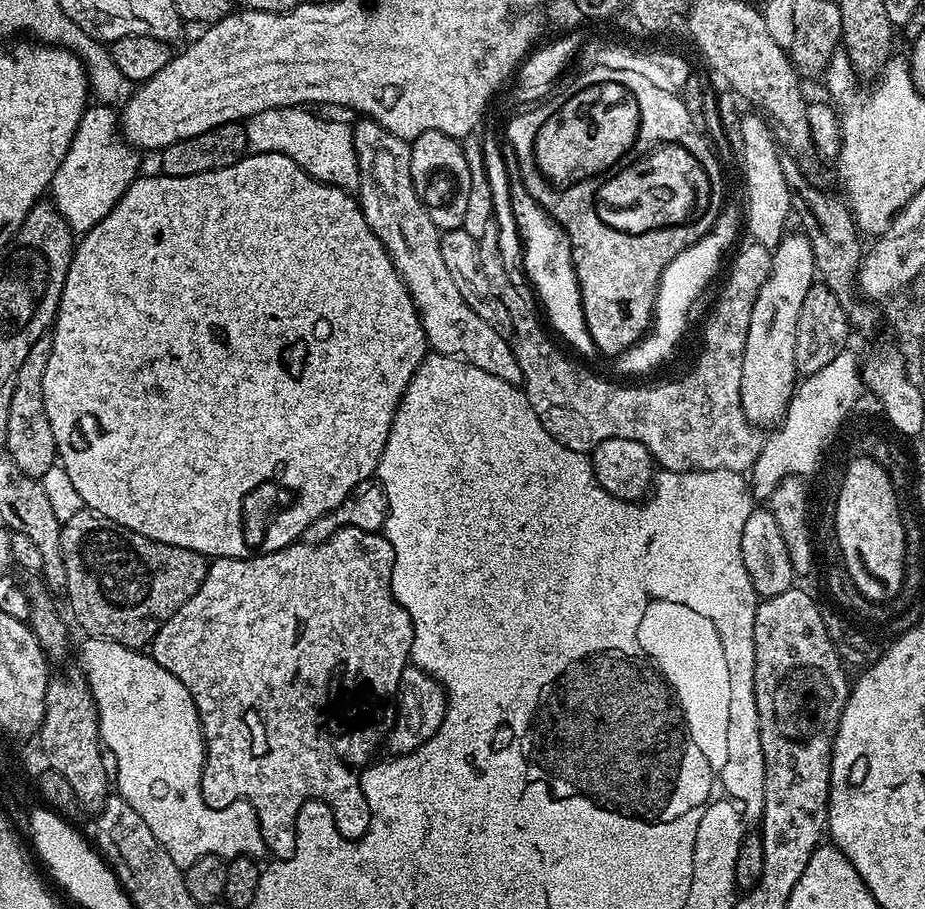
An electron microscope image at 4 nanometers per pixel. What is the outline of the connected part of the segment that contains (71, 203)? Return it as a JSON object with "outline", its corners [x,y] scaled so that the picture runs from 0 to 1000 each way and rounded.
{"outline":[[[120,118],[92,119],[54,208],[55,223],[61,226],[67,240],[71,240],[79,256],[96,255],[119,235],[135,209],[149,196],[151,172],[152,168],[134,153],[128,140],[126,124]]]}

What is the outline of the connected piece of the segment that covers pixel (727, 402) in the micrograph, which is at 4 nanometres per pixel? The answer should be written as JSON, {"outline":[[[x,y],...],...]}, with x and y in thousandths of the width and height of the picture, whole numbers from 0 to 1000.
{"outline":[[[529,134],[522,138],[519,153],[526,198],[532,209],[534,239],[533,248],[525,252],[524,260],[517,265],[519,283],[531,314],[554,348],[551,361],[552,364],[558,364],[556,386],[560,394],[560,403],[564,403],[566,413],[564,431],[571,441],[571,448],[577,451],[581,462],[586,464],[586,469],[590,469],[590,473],[600,484],[612,488],[622,497],[636,499],[659,482],[681,482],[685,486],[694,486],[694,491],[703,495],[706,507],[720,519],[808,520],[826,494],[828,483],[827,476],[822,476],[825,474],[806,460],[803,447],[802,405],[806,381],[802,378],[806,378],[811,363],[811,356],[806,354],[812,354],[815,341],[815,337],[811,337],[811,330],[804,326],[794,326],[789,332],[776,330],[774,340],[766,345],[765,358],[761,361],[761,374],[765,380],[762,381],[761,388],[754,394],[748,410],[736,418],[722,418],[719,422],[701,422],[697,427],[678,427],[675,424],[678,421],[661,422],[659,419],[626,405],[616,393],[609,392],[601,384],[602,375],[590,364],[586,352],[584,358],[582,330],[565,294],[565,270],[562,267],[559,246],[556,244],[555,228],[551,227],[547,172],[546,168],[543,169],[538,154],[538,147],[541,145],[542,149],[543,143],[542,140],[539,143],[534,135]]]}

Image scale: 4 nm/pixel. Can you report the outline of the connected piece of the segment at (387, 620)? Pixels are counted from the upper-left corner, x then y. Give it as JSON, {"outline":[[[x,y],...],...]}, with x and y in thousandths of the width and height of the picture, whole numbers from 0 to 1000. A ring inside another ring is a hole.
{"outline":[[[386,581],[365,583],[352,596],[330,598],[321,596],[311,602],[266,614],[239,612],[225,622],[225,630],[214,645],[210,658],[199,663],[171,693],[162,710],[162,721],[210,768],[212,784],[216,788],[216,801],[221,805],[221,850],[216,857],[216,872],[228,889],[243,889],[254,880],[266,880],[277,886],[277,899],[283,913],[286,934],[298,941],[303,948],[311,947],[320,934],[320,901],[322,891],[332,880],[347,880],[359,891],[363,901],[363,914],[375,924],[390,924],[398,915],[398,883],[389,867],[389,850],[403,835],[402,826],[418,815],[424,795],[428,792],[426,767],[435,746],[435,737],[442,734],[445,719],[445,681],[443,675],[424,656],[424,624],[426,605],[411,585],[392,585]]]}

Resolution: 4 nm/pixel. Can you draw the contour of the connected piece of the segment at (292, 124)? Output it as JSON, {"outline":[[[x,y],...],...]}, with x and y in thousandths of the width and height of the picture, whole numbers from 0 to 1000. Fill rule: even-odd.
{"outline":[[[329,117],[283,121],[264,136],[272,167],[299,167],[314,174],[331,191],[362,207],[385,209],[389,205],[389,183],[381,158],[381,141],[368,132],[342,132],[341,122]]]}

